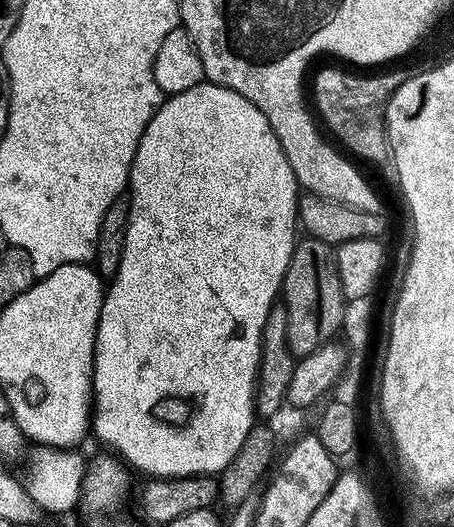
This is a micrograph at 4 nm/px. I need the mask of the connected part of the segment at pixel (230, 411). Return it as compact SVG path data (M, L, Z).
M202 81L194 88L190 88L181 94L174 94L165 97L158 109L156 115L150 120L150 124L146 124L146 128L142 132L142 140L138 144L138 152L132 161L132 171L128 177L127 189L132 190L132 198L130 197L130 205L128 207L128 227L126 228L126 240L124 241L124 251L122 252L122 260L120 266L116 270L116 277L111 279L110 285L107 287L104 295L104 307L100 313L100 323L98 324L98 332L96 333L96 359L92 365L92 397L94 405L92 407L92 416L90 419L90 430L100 442L105 442L109 451L115 452L133 471L141 470L144 474L152 474L153 479L165 480L167 478L189 478L195 474L211 474L219 475L220 472L226 469L234 459L235 453L241 448L243 441L246 440L247 433L250 432L252 426L257 421L256 413L256 374L260 370L260 345L262 344L262 332L264 325L268 319L268 313L272 311L274 303L277 301L278 295L281 293L284 285L284 273L287 272L289 266L292 265L292 254L296 251L296 243L298 241L298 183L296 181L296 173L290 164L290 160L284 154L284 148L280 143L275 131L272 130L272 125L263 112L259 110L246 96L242 96L238 92L234 92L230 88L219 85L215 82Z

